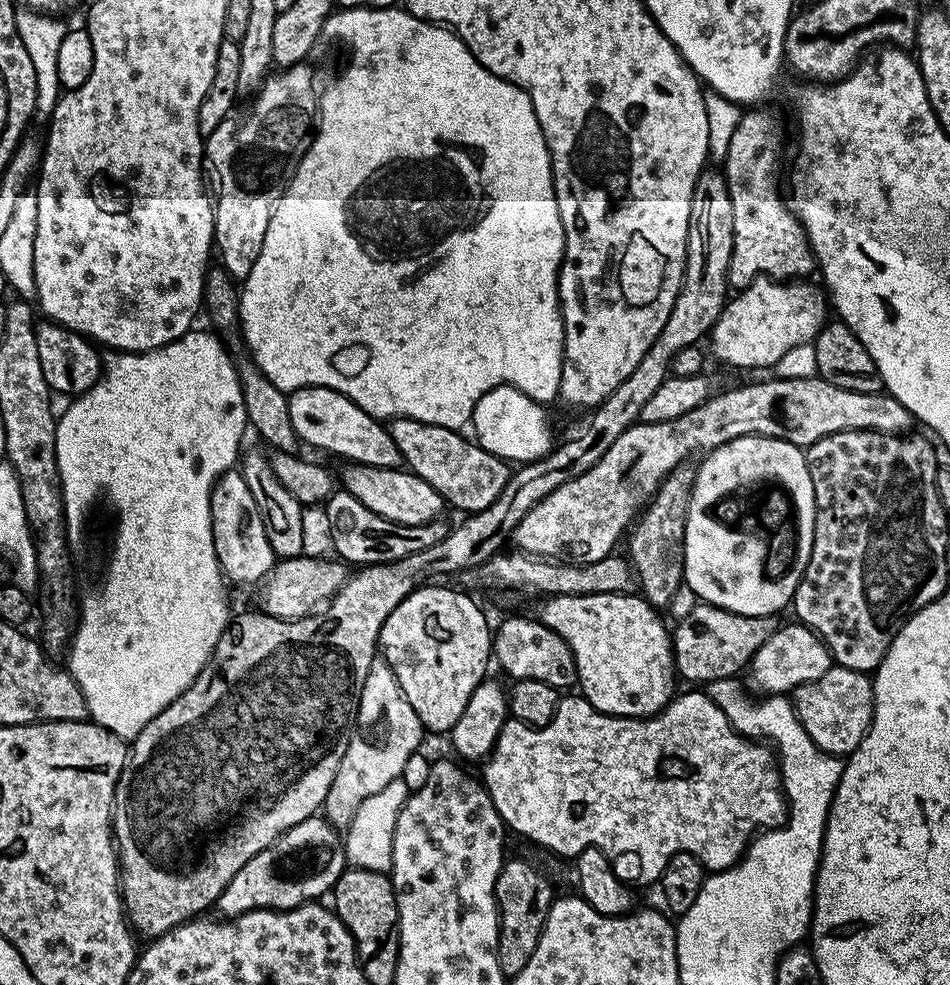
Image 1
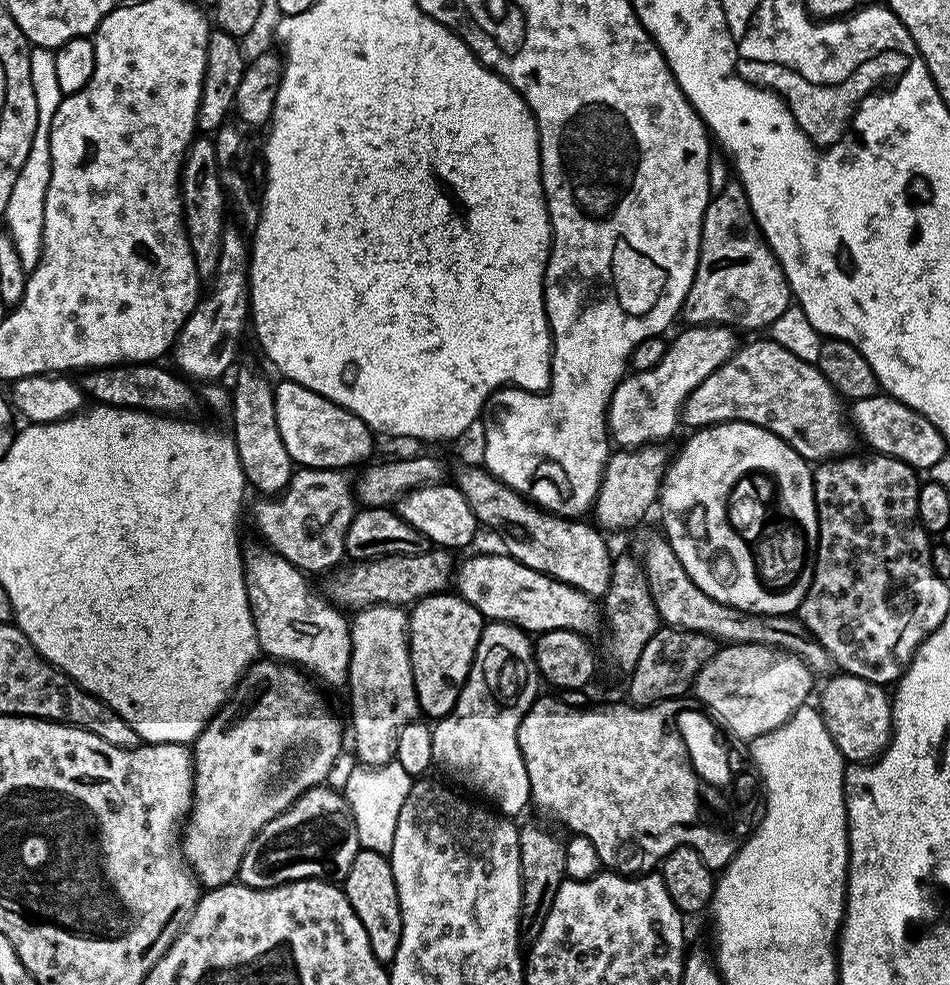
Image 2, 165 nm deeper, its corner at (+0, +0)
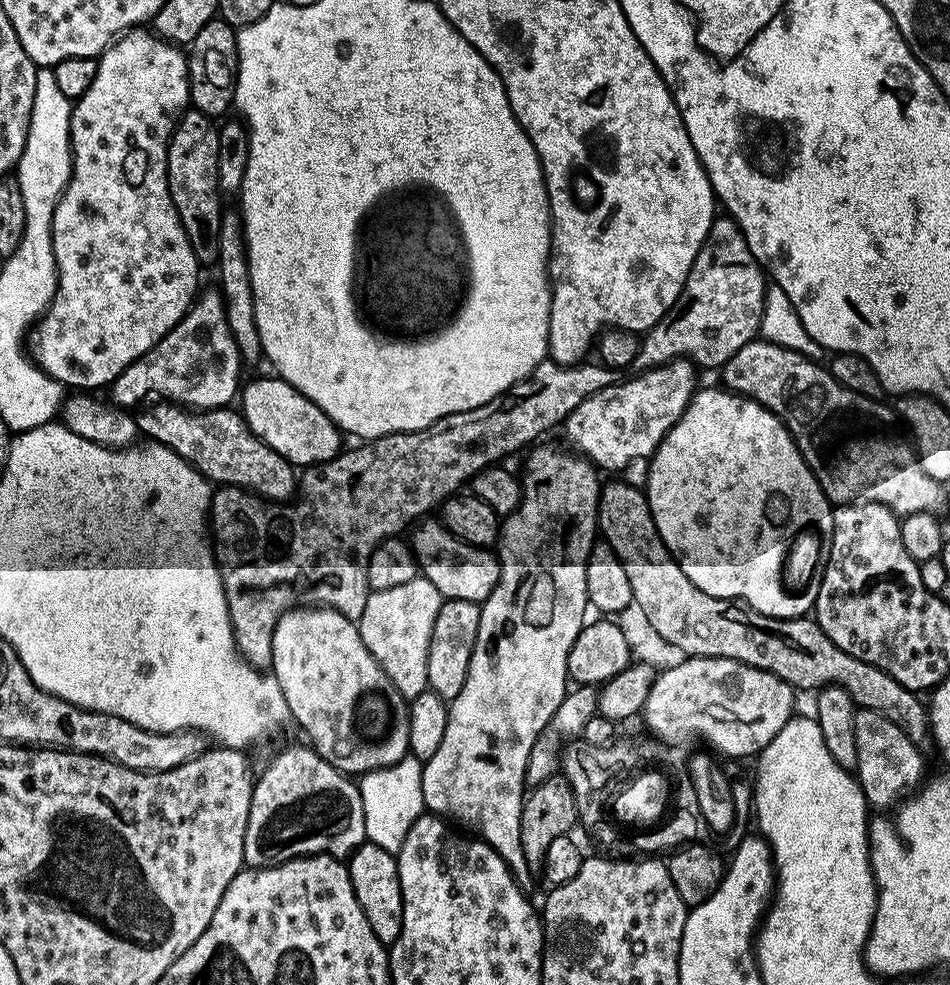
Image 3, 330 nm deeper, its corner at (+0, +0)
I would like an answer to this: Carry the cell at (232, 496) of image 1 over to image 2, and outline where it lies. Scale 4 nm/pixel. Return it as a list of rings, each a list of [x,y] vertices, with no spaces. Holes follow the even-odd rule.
[[[267,546],[259,547],[253,552],[250,550],[244,552],[244,577],[261,653],[277,662],[307,670],[321,685],[343,685],[348,679],[348,663],[352,653],[352,629],[349,617],[335,604],[325,599],[317,589],[316,593],[308,585],[309,577],[295,568],[286,558],[282,558]]]

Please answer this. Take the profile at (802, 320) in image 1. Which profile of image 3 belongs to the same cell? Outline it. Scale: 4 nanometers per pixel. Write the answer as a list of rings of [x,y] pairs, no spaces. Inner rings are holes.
[[[681,358],[645,372],[629,375],[629,380],[617,379],[616,383],[606,386],[606,390],[598,390],[598,394],[590,394],[590,398],[586,398],[582,406],[575,408],[564,419],[562,425],[564,436],[573,444],[569,445],[579,455],[591,460],[593,465],[600,470],[609,468],[610,471],[616,472],[619,468],[634,463],[635,460],[647,461],[663,442],[664,435],[680,421],[682,414],[688,408],[688,403],[692,401],[698,388],[696,372],[698,373],[697,365],[691,360]]]

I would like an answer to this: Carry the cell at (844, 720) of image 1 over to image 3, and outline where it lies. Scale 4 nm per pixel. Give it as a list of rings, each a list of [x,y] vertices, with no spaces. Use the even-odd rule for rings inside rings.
[[[859,709],[854,718],[854,738],[858,742],[858,766],[854,775],[860,781],[860,789],[864,791],[864,799],[873,809],[888,807],[891,809],[901,797],[911,793],[925,779],[925,757],[920,749],[914,746],[914,742],[910,742],[910,738],[906,738],[906,734],[902,734],[902,730],[898,730],[898,726],[894,726],[894,722],[890,722],[890,718],[878,714],[874,710]]]

